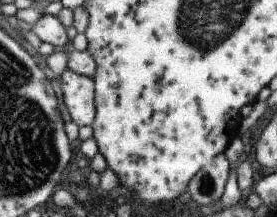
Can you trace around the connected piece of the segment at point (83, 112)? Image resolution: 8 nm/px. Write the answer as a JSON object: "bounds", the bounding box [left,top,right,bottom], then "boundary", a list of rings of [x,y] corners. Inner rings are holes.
{"bounds":[60,70,94,128],"boundary":[[[64,70],[60,76],[62,99],[77,128],[91,126],[94,119],[93,82],[86,76]]]}

